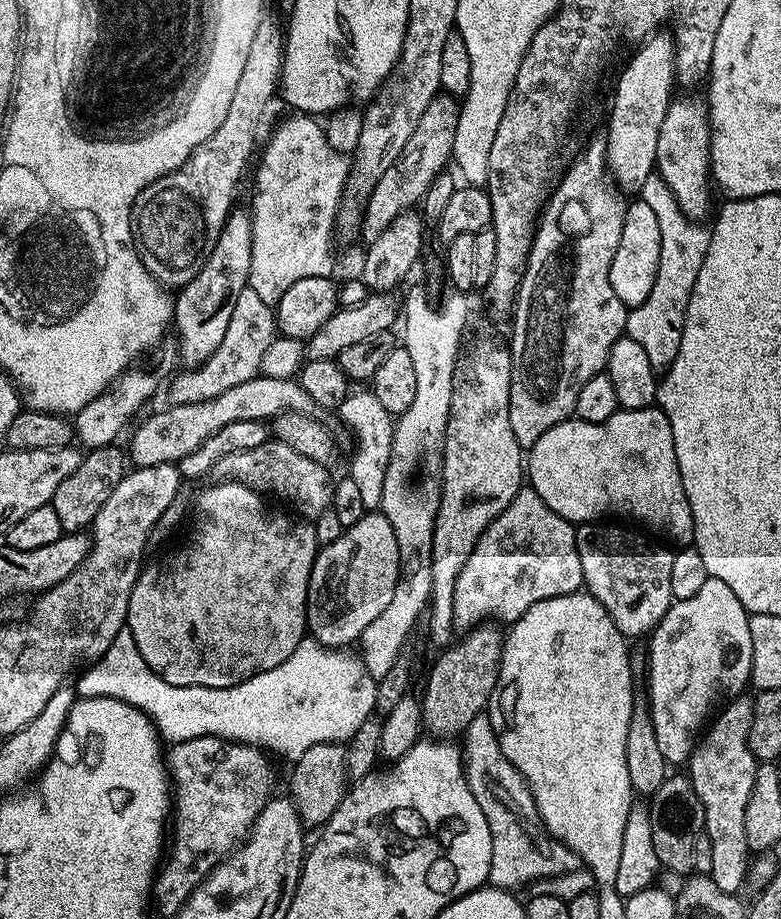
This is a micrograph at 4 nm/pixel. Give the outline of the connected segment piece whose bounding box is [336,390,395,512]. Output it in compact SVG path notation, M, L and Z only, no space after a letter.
M370 390L349 393L349 396L340 403L336 412L352 430L357 440L356 453L352 456L348 475L352 477L361 492L365 511L375 511L380 504L386 466L389 464L389 456L392 453L394 418L383 409L382 402L378 401L377 396Z

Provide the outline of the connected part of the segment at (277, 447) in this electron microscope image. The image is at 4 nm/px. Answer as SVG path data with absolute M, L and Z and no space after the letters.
M269 442L254 446L254 450L238 450L234 454L226 454L226 458L216 464L214 472L220 480L237 480L255 492L285 500L293 508L291 511L300 518L318 517L329 511L332 502L334 480L328 477L329 469L298 454L298 450L290 450L290 446L285 444Z

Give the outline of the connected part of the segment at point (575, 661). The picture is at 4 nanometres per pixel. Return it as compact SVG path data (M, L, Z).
M586 590L571 592L558 598L550 598L542 602L534 602L522 618L518 618L507 629L504 636L504 649L500 659L500 673L488 699L486 715L490 718L490 726L494 726L494 734L498 738L498 746L502 746L502 754L510 758L510 762L522 774L532 792L534 802L538 806L538 814L546 826L546 830L556 840L560 840L567 848L578 854L581 865L588 868L596 876L597 885L615 885L618 876L618 864L622 857L623 831L626 830L628 815L634 805L634 793L630 786L630 774L626 771L626 730L630 730L630 714L632 713L632 662L630 659L629 641L614 626L614 618L606 614L606 606L595 600Z

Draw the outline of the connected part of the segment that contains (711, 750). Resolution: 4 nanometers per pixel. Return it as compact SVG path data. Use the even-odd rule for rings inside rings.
M748 694L727 701L723 709L725 712L707 725L702 739L686 760L686 776L701 799L704 807L703 831L710 838L711 865L707 875L711 876L718 890L733 894L739 893L739 888L746 884L750 867L746 842L746 802L750 802L750 790L754 790L754 774L758 767L757 758L748 745L752 701L753 697Z

